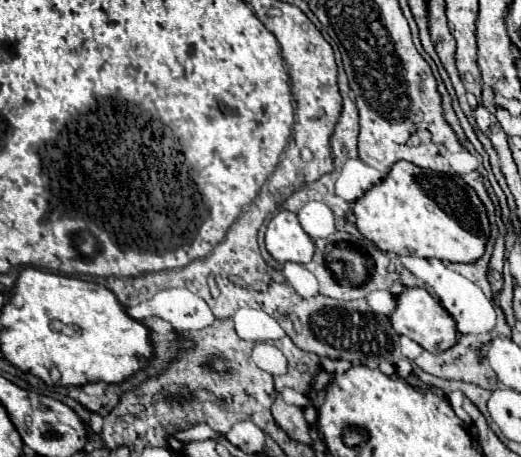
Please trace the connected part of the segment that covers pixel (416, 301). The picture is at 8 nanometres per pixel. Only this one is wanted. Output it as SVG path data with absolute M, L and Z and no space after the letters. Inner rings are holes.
M403 287L403 291L395 295L395 309L389 315L389 321L399 335L413 339L429 353L439 353L441 349L449 349L449 345L457 341L457 327L453 317L449 317L449 313L445 313L445 309L437 305L437 299L433 299L425 289Z

